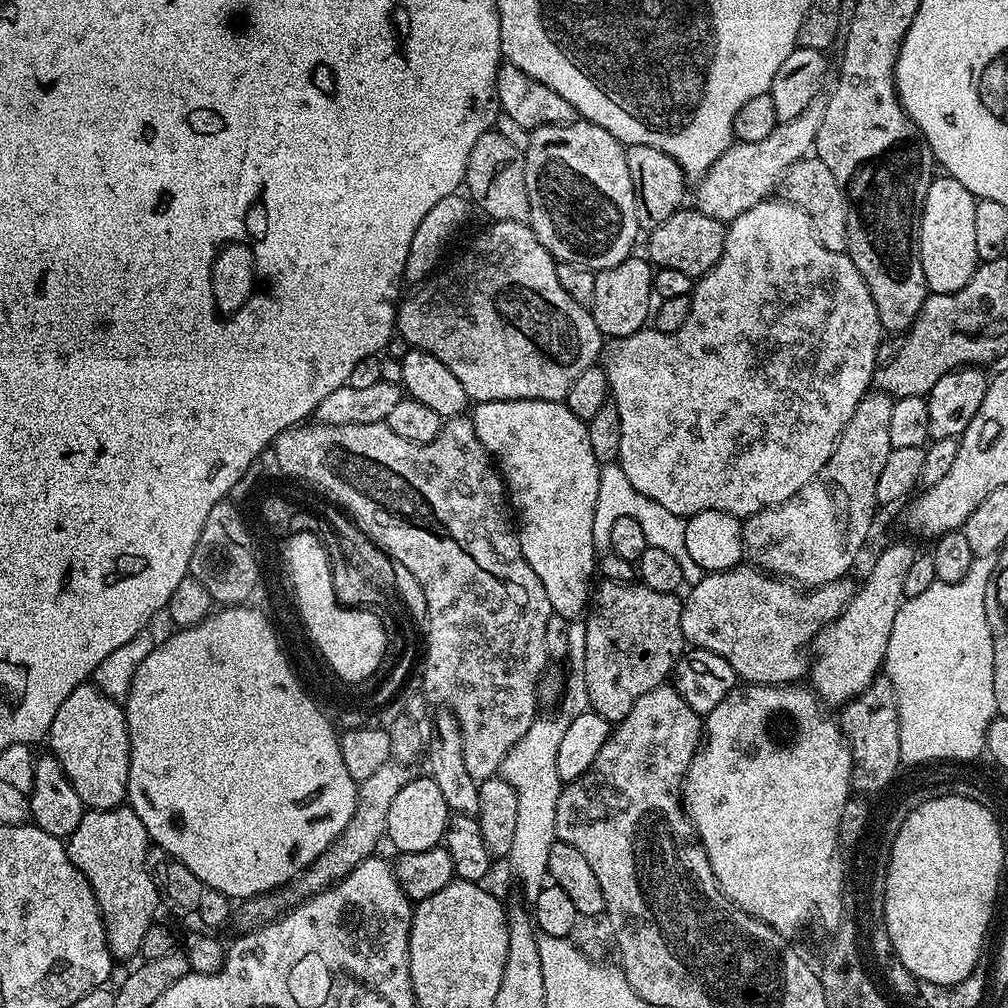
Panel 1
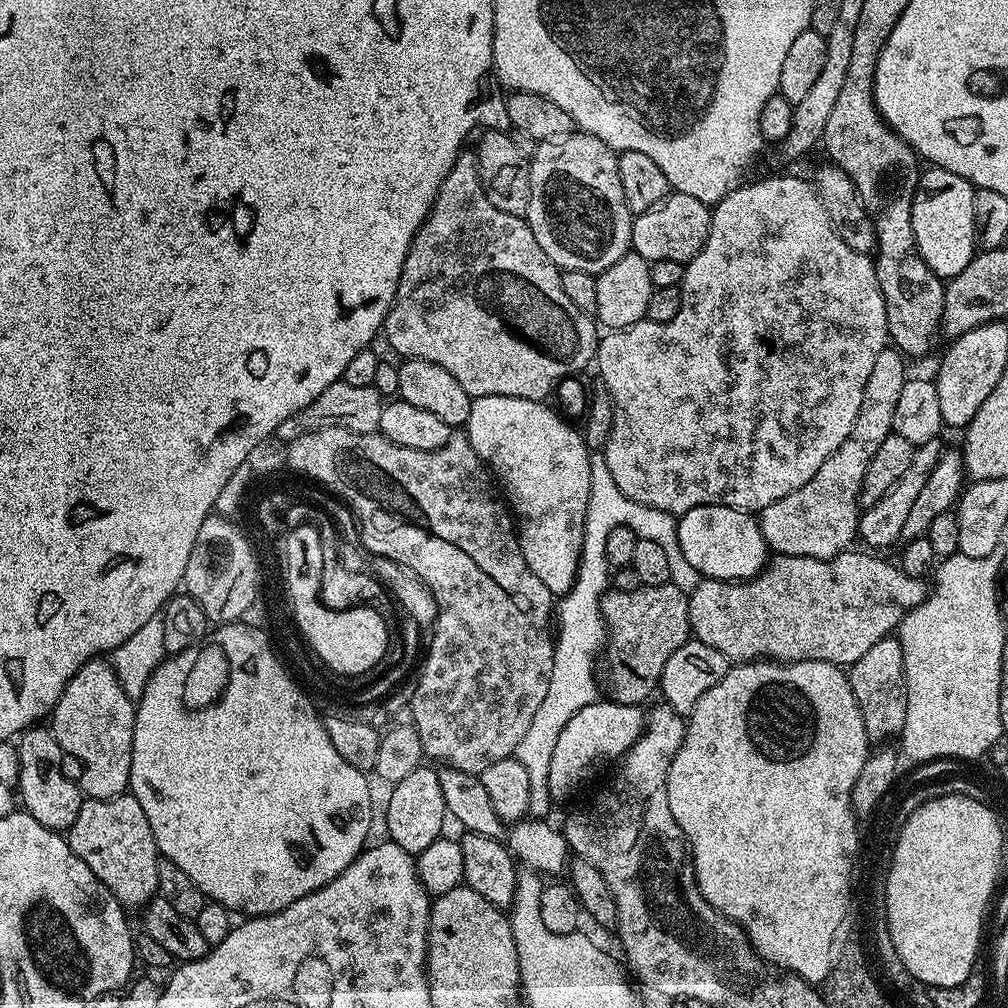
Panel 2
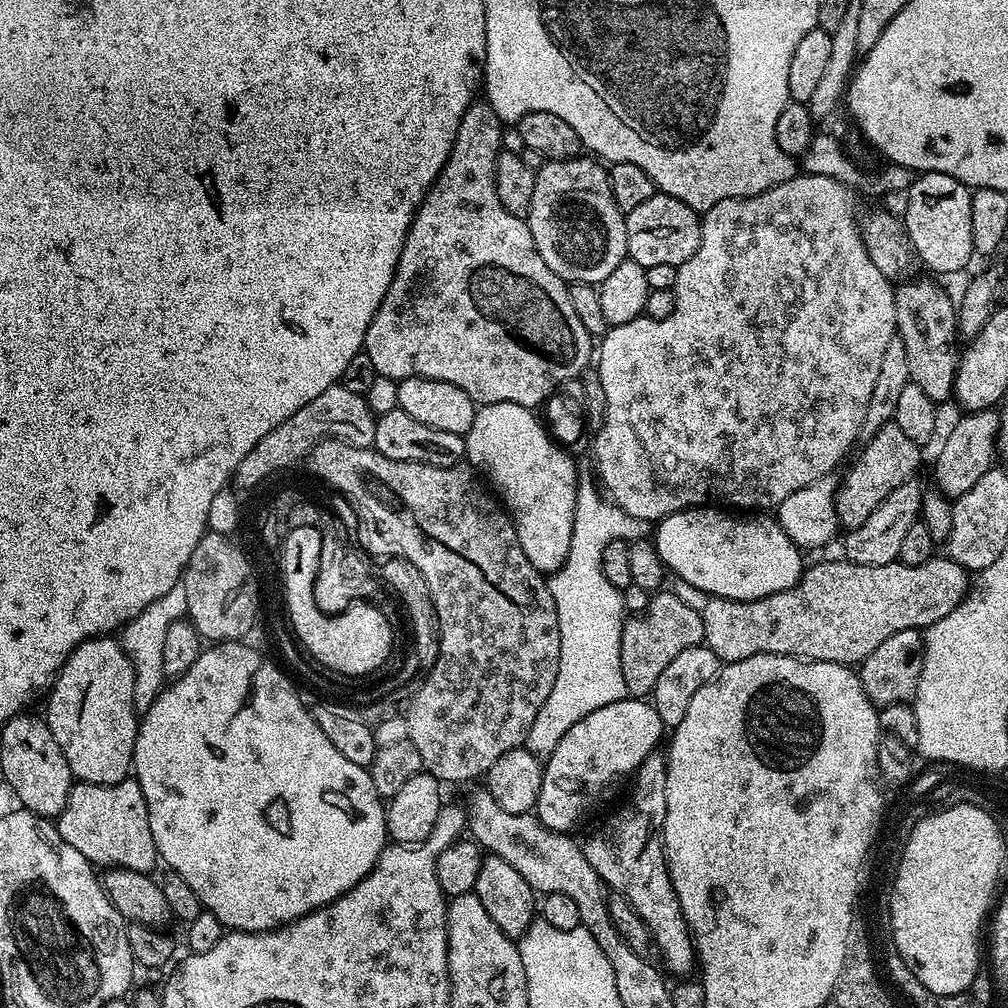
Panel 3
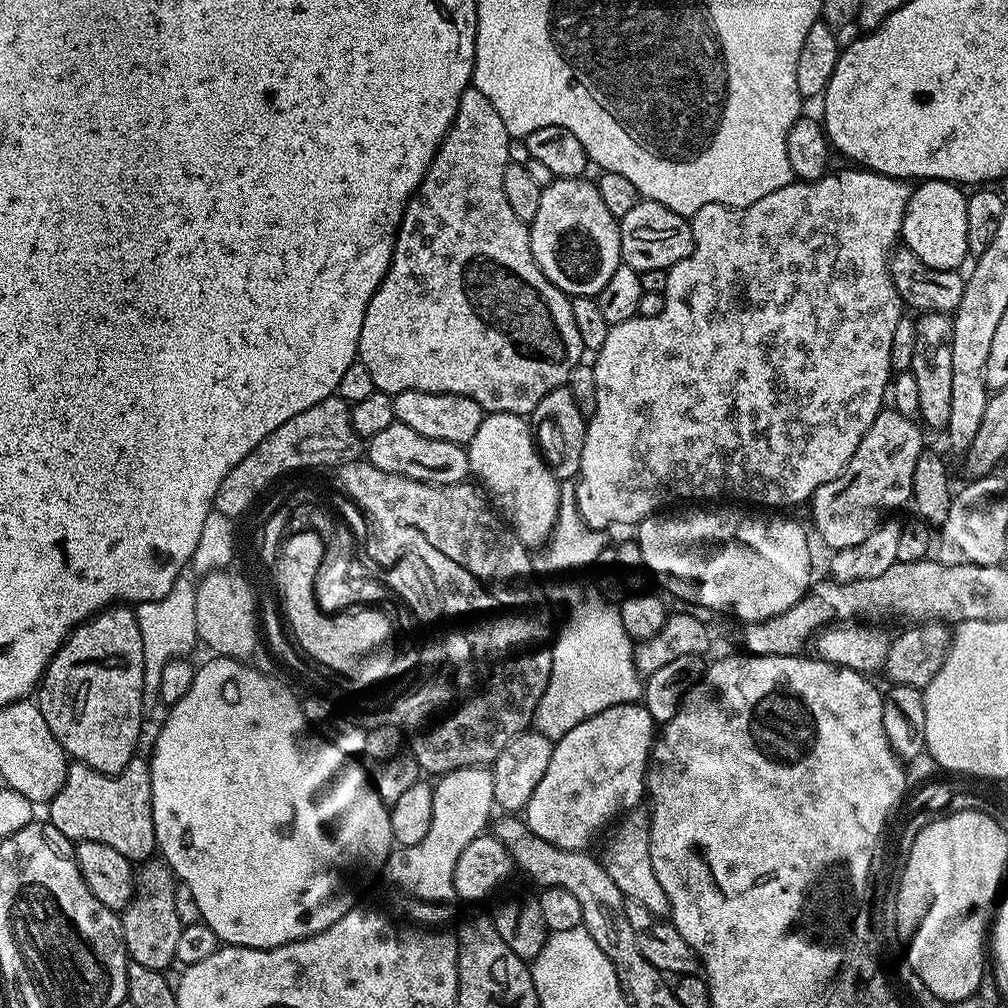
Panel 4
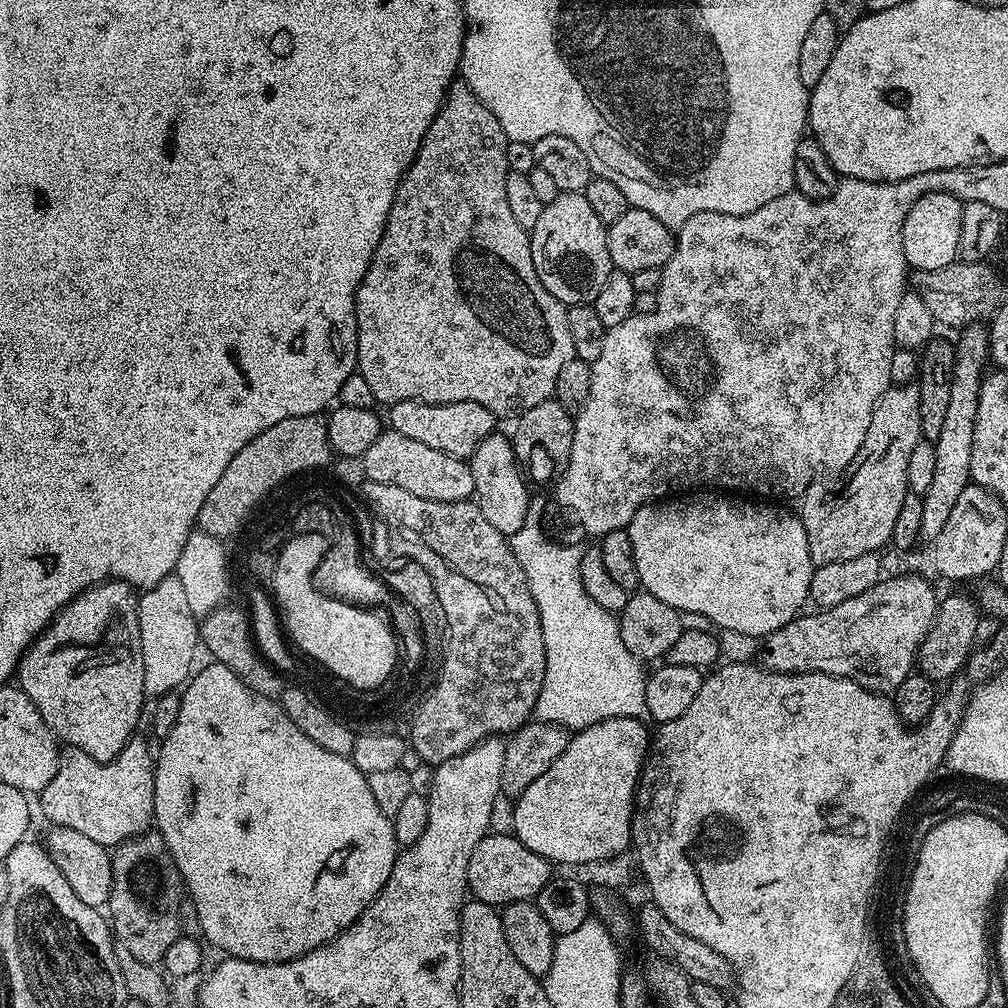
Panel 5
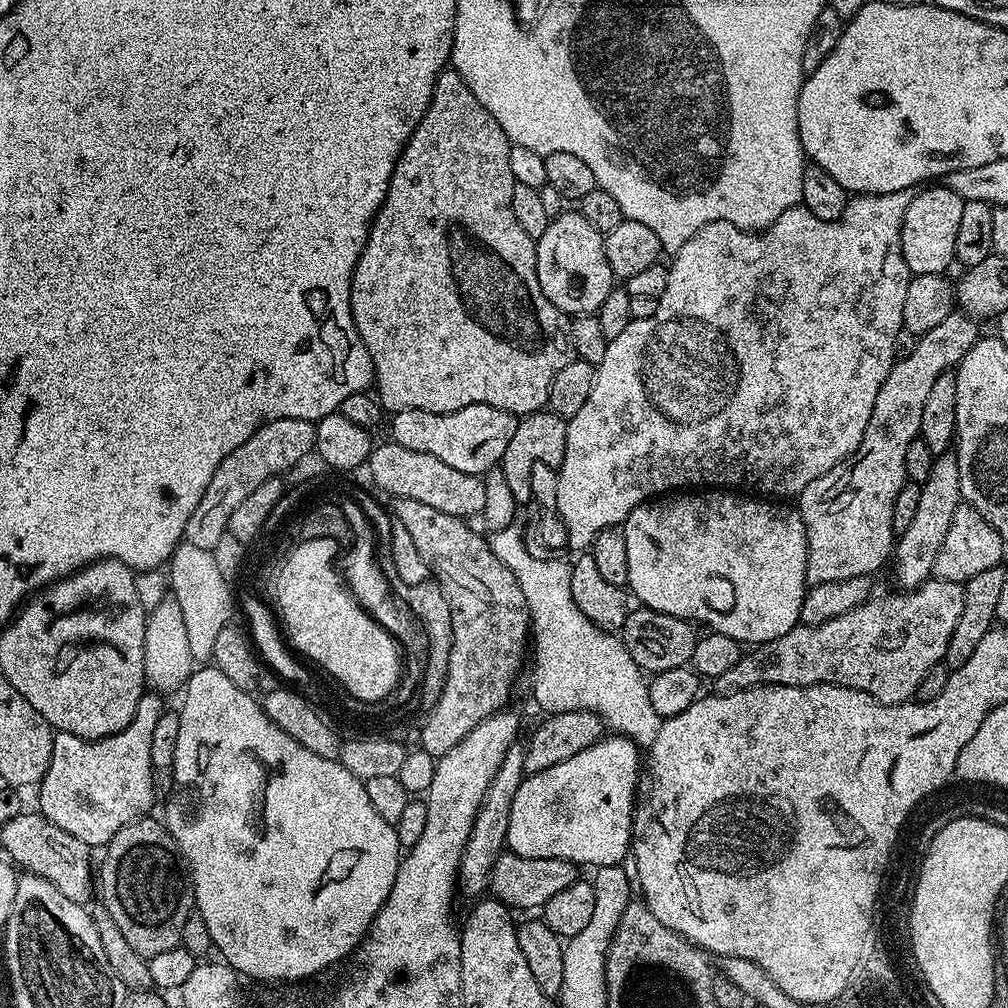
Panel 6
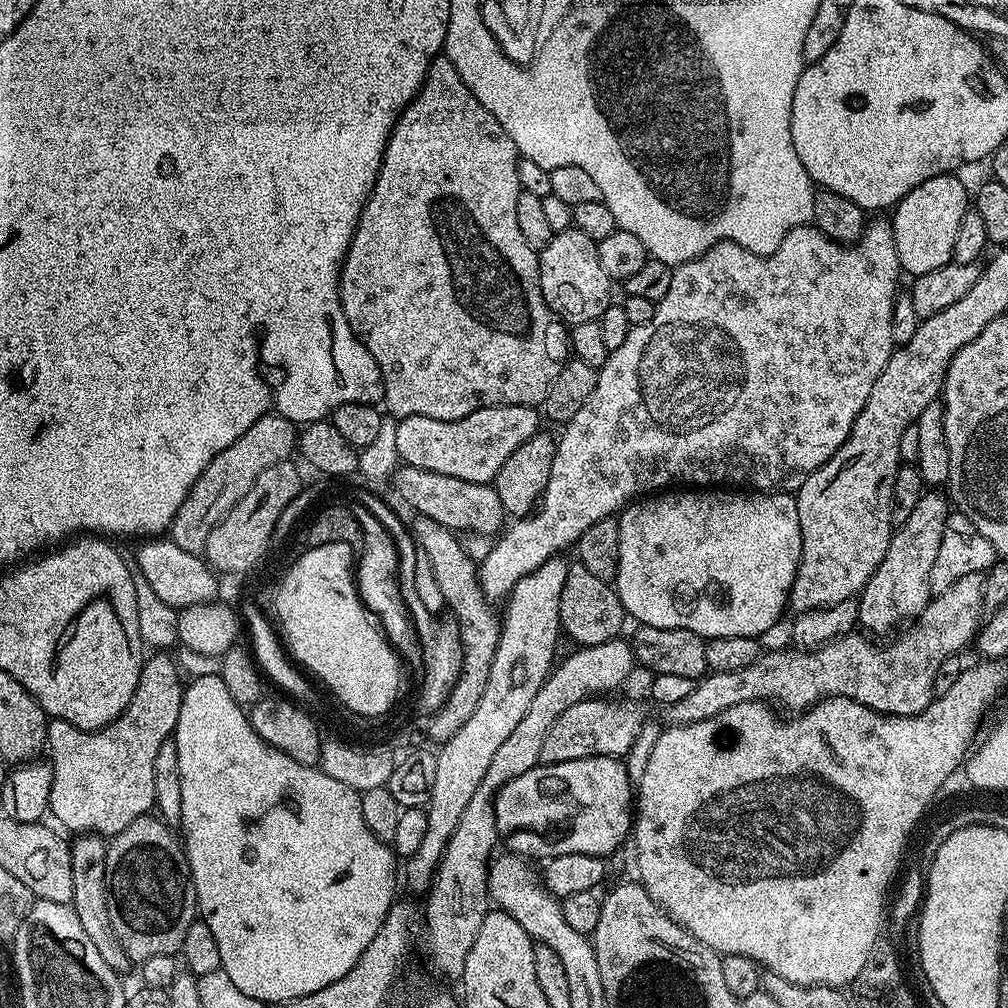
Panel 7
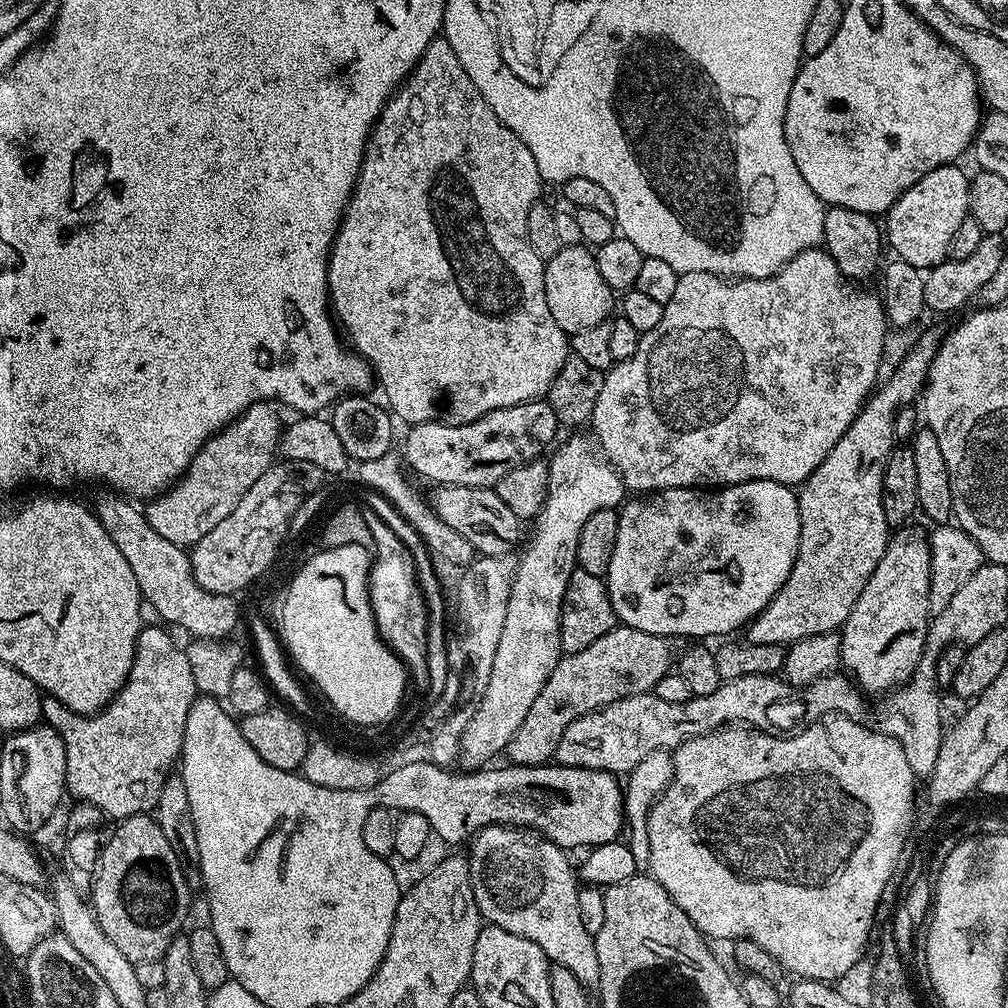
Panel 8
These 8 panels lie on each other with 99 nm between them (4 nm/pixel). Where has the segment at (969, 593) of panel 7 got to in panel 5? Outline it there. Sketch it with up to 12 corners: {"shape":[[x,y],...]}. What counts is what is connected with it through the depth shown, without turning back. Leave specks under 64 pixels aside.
{"shape":[[881,578],[763,641],[772,672],[892,694],[917,667],[938,595]]}

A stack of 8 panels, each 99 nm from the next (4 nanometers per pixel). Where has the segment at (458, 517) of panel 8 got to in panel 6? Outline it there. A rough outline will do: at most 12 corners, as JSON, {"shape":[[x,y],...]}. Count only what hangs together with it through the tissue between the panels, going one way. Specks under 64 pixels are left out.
{"shape":[[377,443],[366,472],[391,498],[479,517],[481,477],[434,454]]}

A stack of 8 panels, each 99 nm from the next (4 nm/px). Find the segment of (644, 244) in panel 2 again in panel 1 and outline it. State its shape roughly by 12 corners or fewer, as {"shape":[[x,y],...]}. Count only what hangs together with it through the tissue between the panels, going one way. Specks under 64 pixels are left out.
{"shape":[[681,206],[647,233],[656,268],[702,277],[724,249],[725,225]]}

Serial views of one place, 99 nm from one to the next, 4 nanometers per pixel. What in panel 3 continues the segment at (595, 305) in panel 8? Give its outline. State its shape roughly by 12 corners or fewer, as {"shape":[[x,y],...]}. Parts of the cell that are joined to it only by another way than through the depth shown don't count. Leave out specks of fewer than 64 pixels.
{"shape":[[581,154],[535,173],[542,262],[600,285],[628,255],[608,168]]}

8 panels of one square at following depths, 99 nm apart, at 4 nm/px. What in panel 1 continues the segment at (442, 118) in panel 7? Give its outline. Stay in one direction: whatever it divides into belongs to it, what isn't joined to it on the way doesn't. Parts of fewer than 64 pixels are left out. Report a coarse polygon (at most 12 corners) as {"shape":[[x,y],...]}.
{"shape":[[497,220],[396,309],[469,401],[559,400],[602,337]]}

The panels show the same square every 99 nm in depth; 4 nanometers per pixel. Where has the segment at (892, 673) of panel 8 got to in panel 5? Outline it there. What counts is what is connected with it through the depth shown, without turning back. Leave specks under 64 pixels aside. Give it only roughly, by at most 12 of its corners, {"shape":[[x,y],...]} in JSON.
{"shape":[[987,327],[954,344],[950,406],[922,502],[920,539],[942,534],[972,478]]}

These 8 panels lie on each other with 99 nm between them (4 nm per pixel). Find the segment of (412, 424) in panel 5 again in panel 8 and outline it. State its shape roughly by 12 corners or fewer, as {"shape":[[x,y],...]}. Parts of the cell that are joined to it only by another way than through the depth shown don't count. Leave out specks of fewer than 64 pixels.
{"shape":[[547,399],[469,424],[413,424],[402,460],[433,485],[490,488],[537,459]]}

